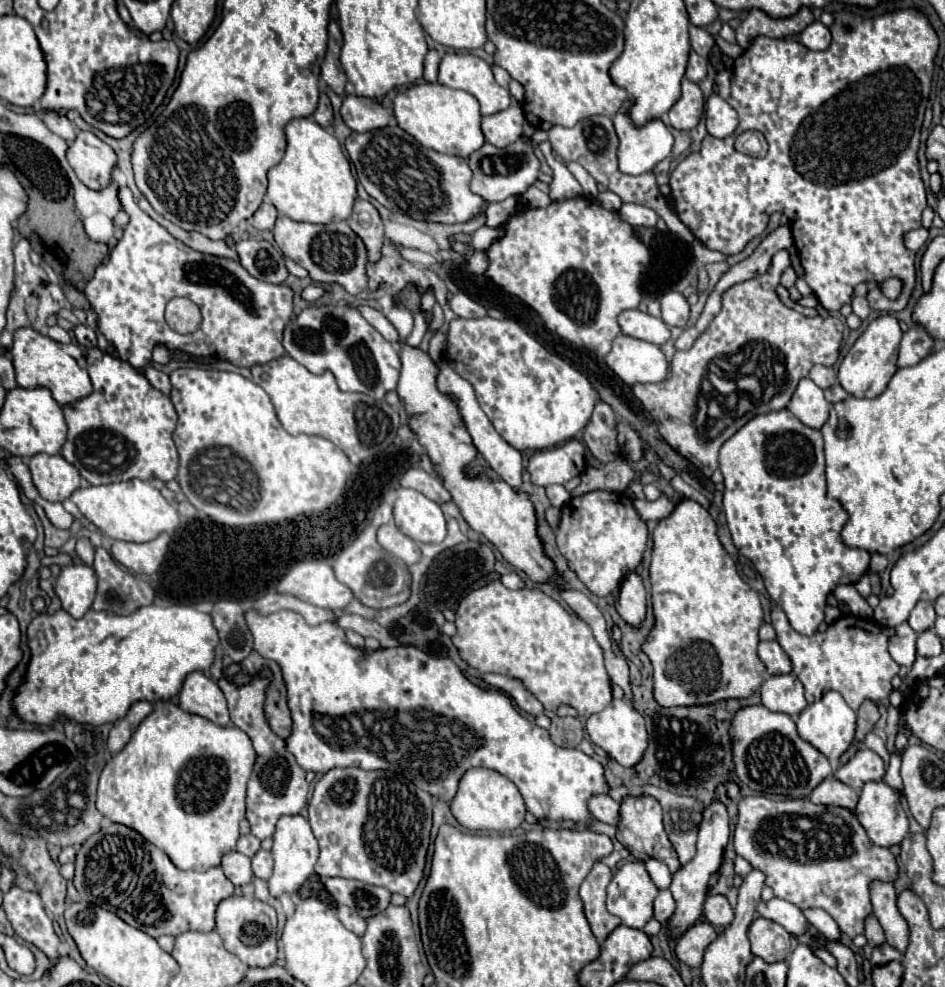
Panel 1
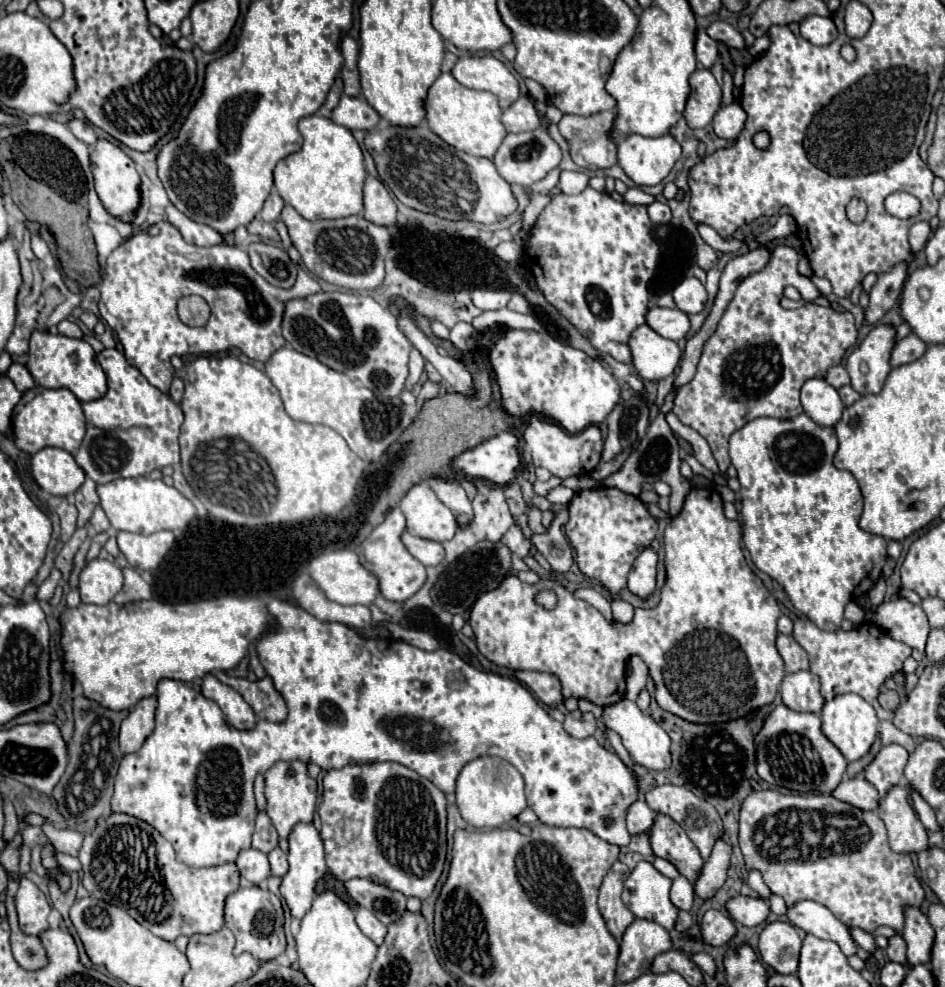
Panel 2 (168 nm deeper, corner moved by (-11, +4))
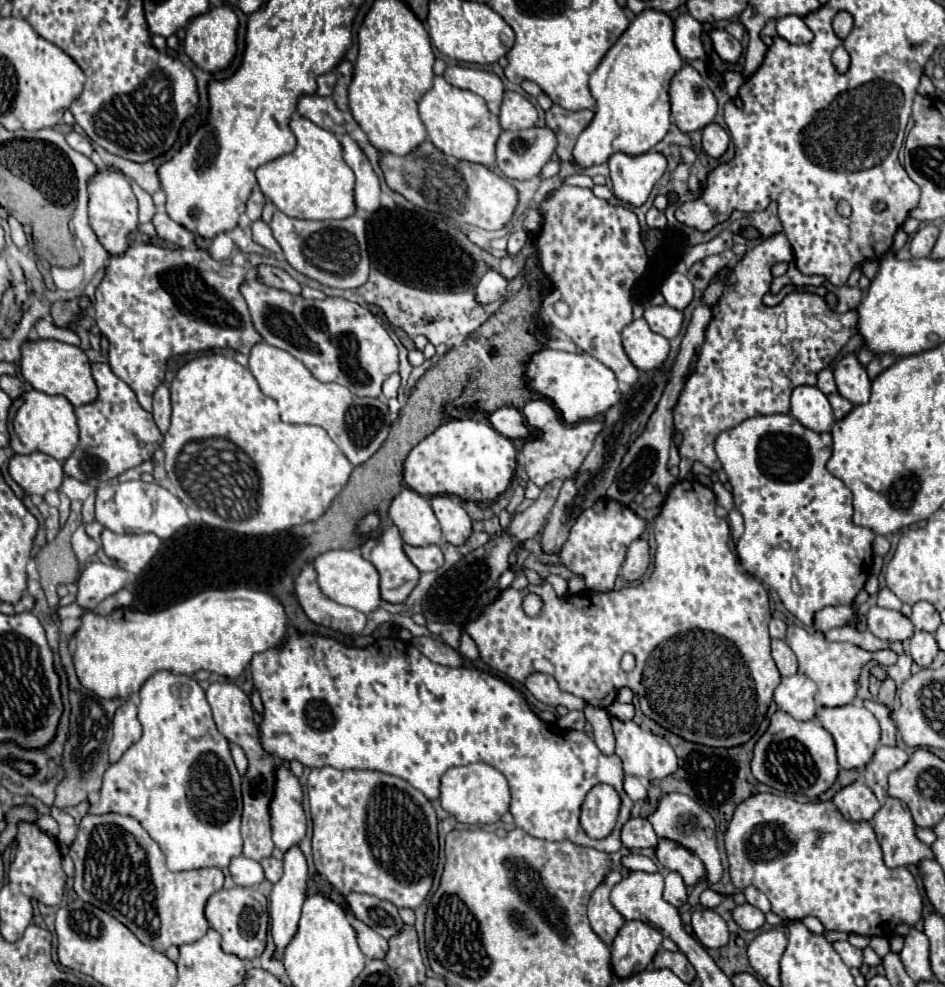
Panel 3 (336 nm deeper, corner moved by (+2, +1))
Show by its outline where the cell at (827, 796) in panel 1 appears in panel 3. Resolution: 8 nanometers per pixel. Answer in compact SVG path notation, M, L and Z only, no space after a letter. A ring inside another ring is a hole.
M859 781L837 791L833 797L833 803L847 819L853 819L853 821L871 821L875 811L881 807L873 791Z

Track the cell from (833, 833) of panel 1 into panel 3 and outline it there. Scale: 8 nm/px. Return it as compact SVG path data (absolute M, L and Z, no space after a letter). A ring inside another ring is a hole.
M757 793L757 795L751 795L749 799L745 799L743 803L737 805L735 813L733 813L733 819L725 831L725 851L727 851L727 859L729 859L729 875L731 875L731 881L733 885L743 891L745 887L753 885L757 887L759 891L763 891L767 895L767 899L771 901L771 911L775 915L779 915L781 919L801 919L801 917L807 917L807 915L815 915L821 919L821 923L825 925L825 929L829 931L847 931L847 933L859 933L859 935L881 935L881 937L891 937L893 935L893 929L897 925L915 925L919 919L921 919L921 895L919 895L919 889L917 889L917 883L913 879L913 875L905 869L905 867L899 867L899 869L889 869L885 863L883 863L883 855L881 855L881 847L875 839L875 833L873 833L873 827L869 821L853 821L853 819L847 819L839 813L839 809L831 803L831 801L811 801L811 803L797 803L793 799L787 799L787 797L779 797L779 795L771 795L771 793Z

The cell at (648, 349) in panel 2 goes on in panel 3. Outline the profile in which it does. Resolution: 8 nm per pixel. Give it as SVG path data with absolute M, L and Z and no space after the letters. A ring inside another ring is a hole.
M635 319L629 323L621 337L627 357L639 371L659 369L669 355L669 341L663 335L653 333L645 319Z

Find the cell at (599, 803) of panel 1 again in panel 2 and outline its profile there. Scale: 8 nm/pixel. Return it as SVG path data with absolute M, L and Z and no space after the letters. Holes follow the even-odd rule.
M642 800L634 802L634 804L628 808L628 816L626 816L628 832L630 832L632 836L650 834L652 824L654 824L654 818L656 818L656 812L652 812L646 802L642 802Z

